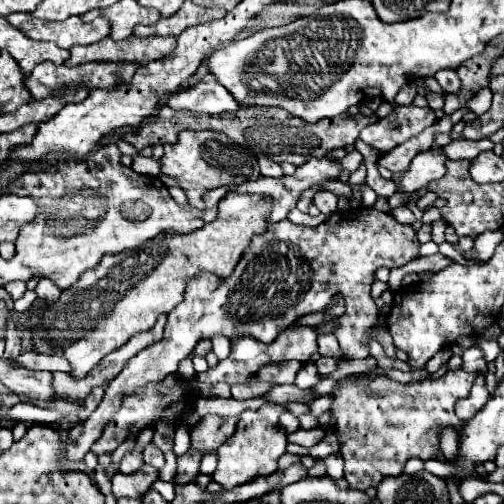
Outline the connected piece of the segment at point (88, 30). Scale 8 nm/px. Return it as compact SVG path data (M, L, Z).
M11 13L7 21L21 29L29 39L35 41L53 41L61 49L71 49L73 45L91 45L109 35L109 21L95 19L91 23L83 23L79 17L69 17L65 21L41 21L33 19L27 13Z

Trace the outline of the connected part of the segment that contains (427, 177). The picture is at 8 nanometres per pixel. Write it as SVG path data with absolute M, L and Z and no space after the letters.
M429 149L425 153L419 153L405 171L399 189L403 193L413 193L423 189L429 181L441 179L445 175L445 161L447 157L445 153L441 153L441 149Z

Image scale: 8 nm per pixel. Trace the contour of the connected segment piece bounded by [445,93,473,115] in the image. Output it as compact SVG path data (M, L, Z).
M467 93L464 97L446 94L445 95L445 114L449 115L457 109L465 107L467 101L472 97L473 93Z

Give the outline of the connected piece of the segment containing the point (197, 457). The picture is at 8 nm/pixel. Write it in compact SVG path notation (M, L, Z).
M189 449L189 453L185 453L177 459L177 483L179 485L185 485L197 477L199 461L201 461L201 453L191 451L191 449Z

